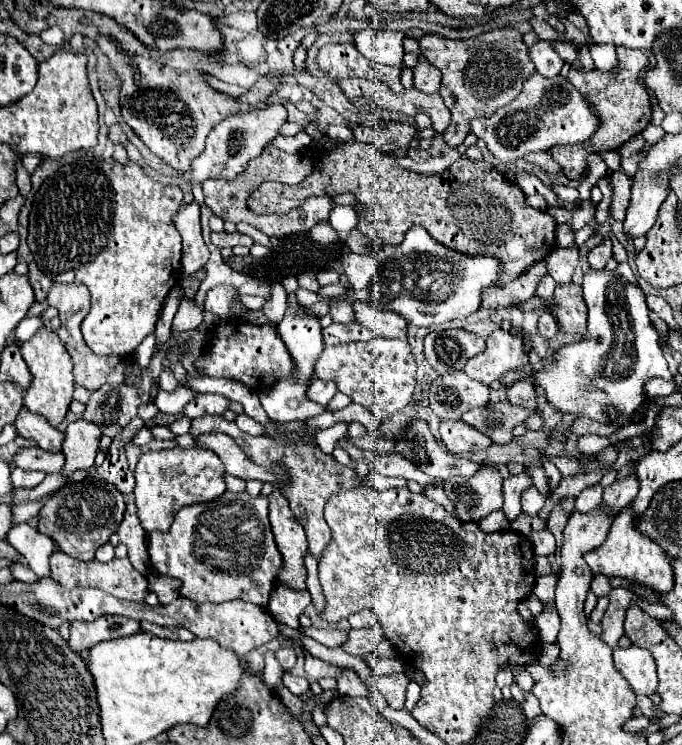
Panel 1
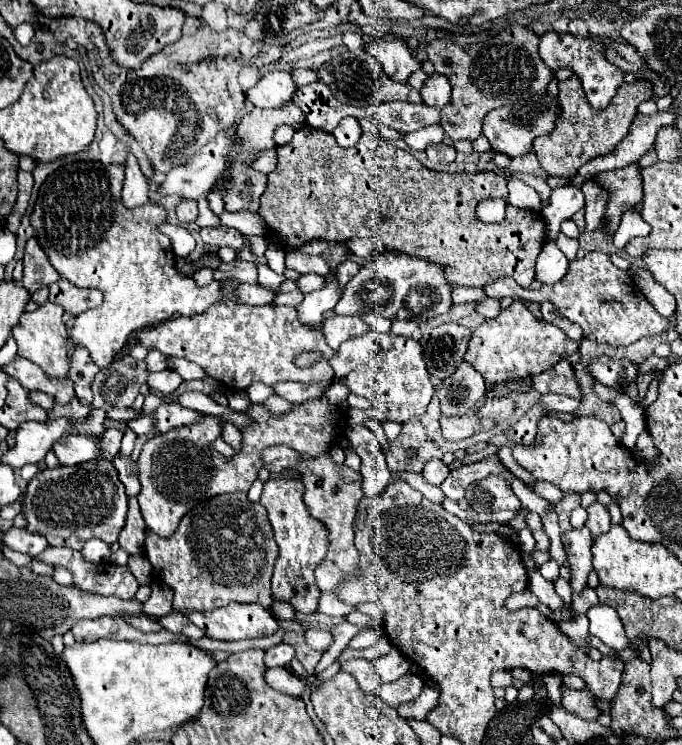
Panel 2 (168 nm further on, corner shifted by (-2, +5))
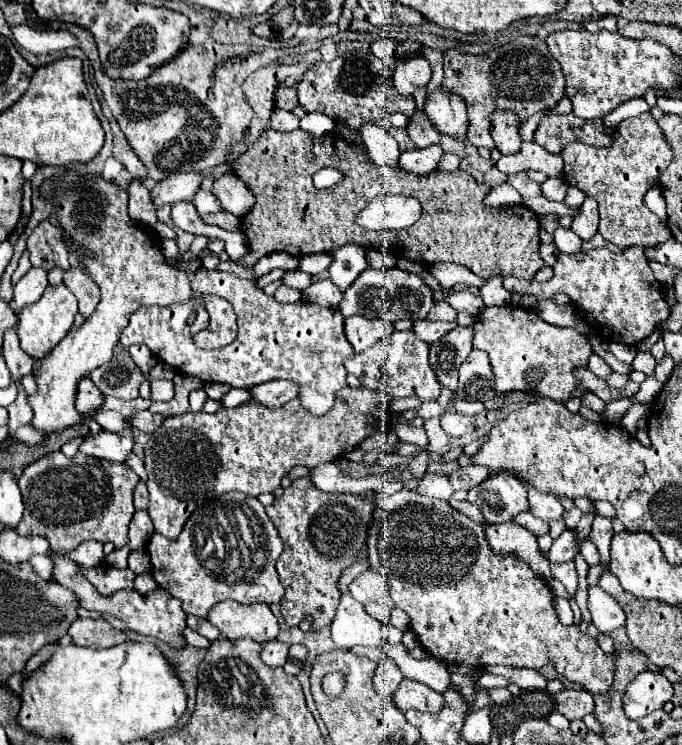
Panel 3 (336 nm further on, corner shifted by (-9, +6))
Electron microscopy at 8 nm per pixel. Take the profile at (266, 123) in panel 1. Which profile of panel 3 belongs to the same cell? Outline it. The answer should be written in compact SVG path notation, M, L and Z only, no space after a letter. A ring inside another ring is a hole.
M184 172L172 174L170 178L158 182L152 190L152 200L156 208L164 204L176 204L180 200L194 200L196 192L200 190L204 180L202 172Z

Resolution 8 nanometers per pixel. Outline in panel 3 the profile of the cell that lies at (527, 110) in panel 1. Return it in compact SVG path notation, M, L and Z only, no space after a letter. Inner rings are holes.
M494 110L494 114L490 114L490 126L492 126L490 134L494 138L494 144L502 154L520 152L522 120L518 114L506 112L506 110Z

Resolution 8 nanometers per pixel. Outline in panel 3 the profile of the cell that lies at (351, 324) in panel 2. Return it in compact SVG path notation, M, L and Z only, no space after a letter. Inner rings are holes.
M348 316L344 320L344 332L346 332L346 338L352 344L354 352L362 352L364 348L372 346L374 342L390 336L390 322L370 320L364 316Z

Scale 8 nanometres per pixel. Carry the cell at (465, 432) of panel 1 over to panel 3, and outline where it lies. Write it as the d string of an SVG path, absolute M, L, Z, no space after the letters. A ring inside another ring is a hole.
M446 412L442 414L440 418L440 424L442 424L442 430L448 434L448 436L462 436L462 434L468 434L476 428L476 418L474 416L464 416L460 412Z

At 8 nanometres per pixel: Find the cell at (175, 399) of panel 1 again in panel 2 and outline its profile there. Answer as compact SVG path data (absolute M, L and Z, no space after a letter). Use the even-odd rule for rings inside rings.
M166 369L160 372L150 373L147 382L151 389L163 395L168 395L174 392L183 381L182 377L176 371Z

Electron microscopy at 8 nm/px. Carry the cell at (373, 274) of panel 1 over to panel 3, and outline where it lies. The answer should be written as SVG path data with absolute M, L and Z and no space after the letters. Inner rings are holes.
M394 266L388 270L374 270L374 268L364 270L354 280L354 284L344 292L344 298L338 304L338 310L342 312L342 316L360 314L366 318L380 318L386 322L396 322L400 318L426 320L432 306L434 306L434 292L424 282L424 278L414 272L400 270Z

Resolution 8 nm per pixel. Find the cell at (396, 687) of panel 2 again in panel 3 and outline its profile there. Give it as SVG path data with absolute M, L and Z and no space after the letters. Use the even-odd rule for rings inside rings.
M404 678L394 692L394 704L402 710L416 708L424 712L434 712L442 708L442 694L434 692L430 686Z

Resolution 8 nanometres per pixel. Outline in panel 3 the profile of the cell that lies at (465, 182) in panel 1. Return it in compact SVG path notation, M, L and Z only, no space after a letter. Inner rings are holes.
M270 128L232 162L234 174L240 176L256 196L256 204L242 218L242 232L248 238L250 254L242 258L240 264L252 266L270 252L288 252L294 256L330 252L354 240L352 244L386 250L394 258L406 256L408 260L426 264L454 262L466 266L484 280L506 274L534 278L544 266L544 260L540 258L540 222L524 204L488 206L484 204L484 198L492 188L484 182L478 184L464 170L432 170L424 176L410 174L400 166L380 166L360 146L352 146L354 144L348 144L338 132L314 138L304 130L282 134ZM320 168L338 170L342 180L332 188L314 188L312 176ZM380 194L418 198L422 216L410 228L394 230L390 234L360 228L356 224L358 212Z

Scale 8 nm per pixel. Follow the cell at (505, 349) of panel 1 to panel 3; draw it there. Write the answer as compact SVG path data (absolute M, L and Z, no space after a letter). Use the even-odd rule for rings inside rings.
M494 306L484 308L474 322L474 348L484 350L490 358L494 372L496 392L534 392L548 396L558 402L566 402L570 392L576 388L572 370L586 366L592 348L588 338L578 334L574 328L558 328L542 318L534 310L516 306Z

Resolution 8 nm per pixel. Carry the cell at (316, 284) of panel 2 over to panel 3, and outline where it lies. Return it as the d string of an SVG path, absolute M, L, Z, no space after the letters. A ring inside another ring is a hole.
M294 270L294 272L286 272L284 278L282 278L282 282L286 286L302 292L302 290L306 290L312 284L312 276L306 274L306 272L302 272L302 270Z

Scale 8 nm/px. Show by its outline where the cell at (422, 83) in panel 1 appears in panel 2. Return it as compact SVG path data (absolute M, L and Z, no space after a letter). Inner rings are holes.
M433 73L425 81L425 87L419 93L421 93L421 99L423 99L425 105L435 107L435 109L443 109L451 101L451 85L449 85L449 79L445 75Z

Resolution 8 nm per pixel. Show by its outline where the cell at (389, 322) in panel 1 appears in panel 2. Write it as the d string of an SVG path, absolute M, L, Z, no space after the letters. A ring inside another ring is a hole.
M395 321L393 327L391 327L391 331L397 333L397 335L405 335L405 337L417 339L417 341L421 339L421 331L419 331L419 327L417 327L415 321Z

